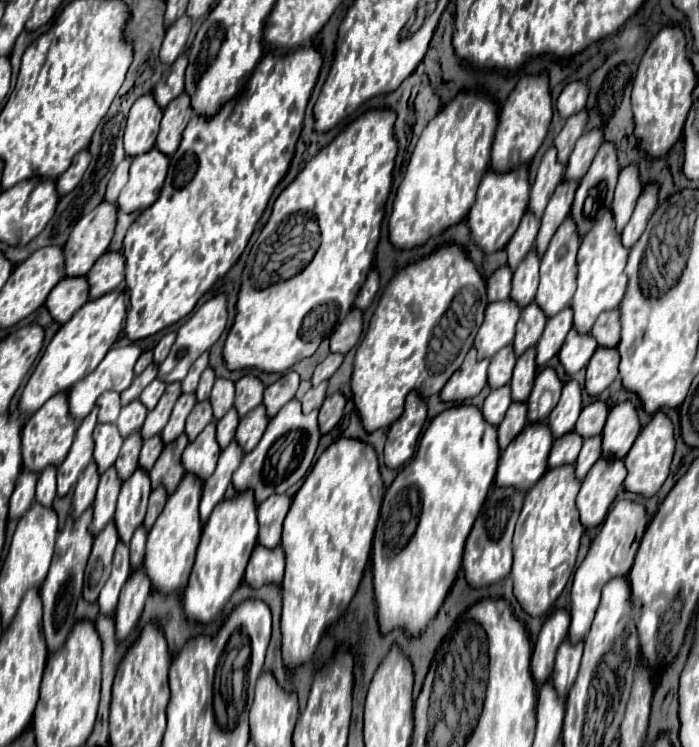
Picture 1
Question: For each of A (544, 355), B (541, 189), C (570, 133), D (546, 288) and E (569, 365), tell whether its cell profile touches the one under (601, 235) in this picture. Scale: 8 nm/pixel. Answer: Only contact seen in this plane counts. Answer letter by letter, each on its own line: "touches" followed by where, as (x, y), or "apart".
A: touches (572, 315)
B: apart
C: apart
D: touches (576, 272)
E: touches (579, 333)

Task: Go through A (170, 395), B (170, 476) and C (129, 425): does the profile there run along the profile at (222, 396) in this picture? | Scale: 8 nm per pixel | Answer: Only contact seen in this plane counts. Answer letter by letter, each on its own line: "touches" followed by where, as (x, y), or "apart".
A: apart
B: apart
C: apart

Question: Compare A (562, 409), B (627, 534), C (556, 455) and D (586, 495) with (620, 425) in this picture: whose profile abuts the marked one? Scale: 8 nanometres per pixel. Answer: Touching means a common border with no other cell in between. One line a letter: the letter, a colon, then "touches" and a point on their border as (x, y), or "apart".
A: apart
B: apart
C: apart
D: touches (610, 460)

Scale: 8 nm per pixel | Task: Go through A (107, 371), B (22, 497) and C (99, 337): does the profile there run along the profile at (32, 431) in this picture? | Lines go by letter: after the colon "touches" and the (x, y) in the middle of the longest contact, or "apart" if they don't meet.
A: touches (69, 409)
B: touches (31, 471)
C: touches (45, 402)

